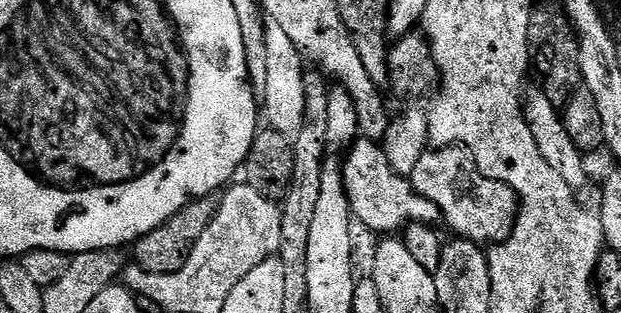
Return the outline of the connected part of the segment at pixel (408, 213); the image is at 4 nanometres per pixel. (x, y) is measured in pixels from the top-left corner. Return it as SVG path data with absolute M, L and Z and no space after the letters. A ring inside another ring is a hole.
M368 139L354 141L351 148L344 154L343 172L345 175L345 190L349 196L349 208L352 216L357 217L369 229L374 229L381 235L393 235L404 230L413 221L424 225L440 222L440 211L423 195L413 189L413 182L408 176L399 174L389 165L385 150L378 142ZM349 153L349 154L348 154Z

